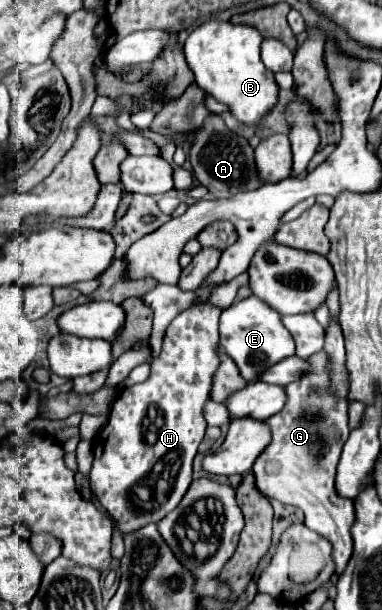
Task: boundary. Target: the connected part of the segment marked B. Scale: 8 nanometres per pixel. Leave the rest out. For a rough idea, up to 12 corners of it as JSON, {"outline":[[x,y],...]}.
{"outline":[[196,28],[184,56],[196,84],[246,126],[278,104],[256,28]]}

